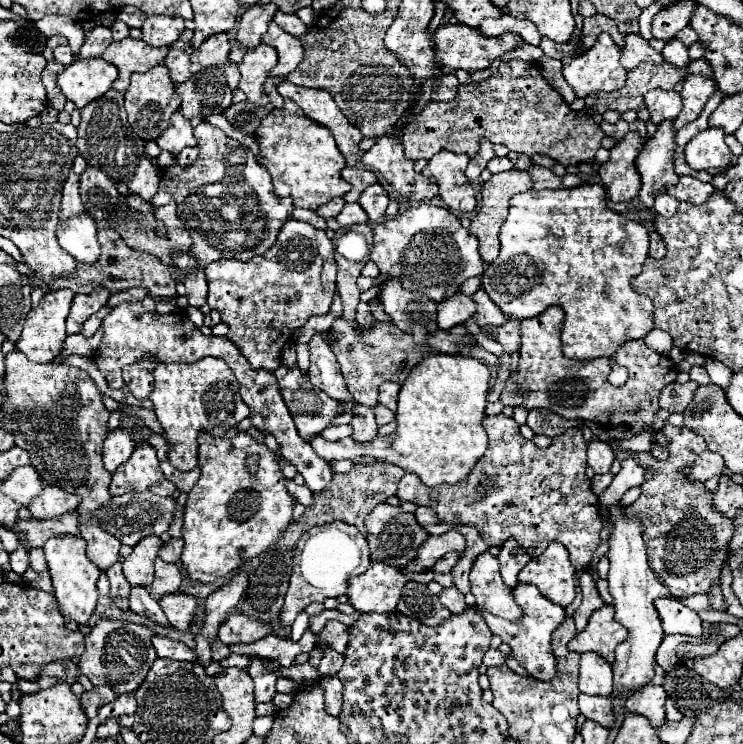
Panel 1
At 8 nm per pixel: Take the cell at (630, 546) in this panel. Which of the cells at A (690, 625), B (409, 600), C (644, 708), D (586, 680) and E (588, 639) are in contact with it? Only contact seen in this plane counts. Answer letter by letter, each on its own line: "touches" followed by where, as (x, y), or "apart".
A: touches (657, 612)
B: apart
C: touches (640, 687)
D: touches (612, 678)
E: touches (623, 627)

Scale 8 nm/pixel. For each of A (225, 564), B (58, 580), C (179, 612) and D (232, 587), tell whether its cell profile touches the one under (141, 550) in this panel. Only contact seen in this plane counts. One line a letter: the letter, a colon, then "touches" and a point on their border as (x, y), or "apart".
A: apart
B: apart
C: apart
D: apart

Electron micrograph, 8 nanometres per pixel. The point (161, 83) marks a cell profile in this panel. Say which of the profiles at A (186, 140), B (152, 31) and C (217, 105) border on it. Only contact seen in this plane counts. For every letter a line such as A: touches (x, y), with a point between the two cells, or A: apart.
A: touches (167, 125)
B: apart
C: touches (179, 97)

